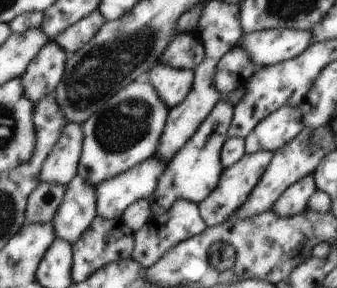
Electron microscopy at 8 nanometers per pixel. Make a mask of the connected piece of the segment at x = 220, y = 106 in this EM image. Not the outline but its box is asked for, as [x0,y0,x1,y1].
[146,100,233,218]

